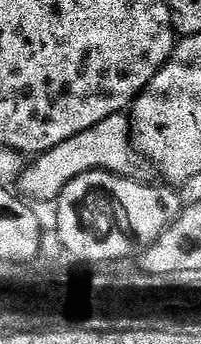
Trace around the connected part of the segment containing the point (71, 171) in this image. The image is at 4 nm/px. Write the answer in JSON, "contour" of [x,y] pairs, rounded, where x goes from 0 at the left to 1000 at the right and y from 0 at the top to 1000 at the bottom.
{"contour":[[[587,326],[522,355],[483,355],[423,390],[383,390],[383,401],[343,401],[343,413],[303,413],[303,424],[264,424],[254,442],[219,442],[169,456],[174,477],[139,474],[114,509],[85,526],[85,547],[139,584],[289,584],[294,567],[383,517],[428,500],[557,500],[567,512],[617,512],[627,523],[711,523],[756,509],[761,491],[652,416],[652,352],[617,328]]]}

